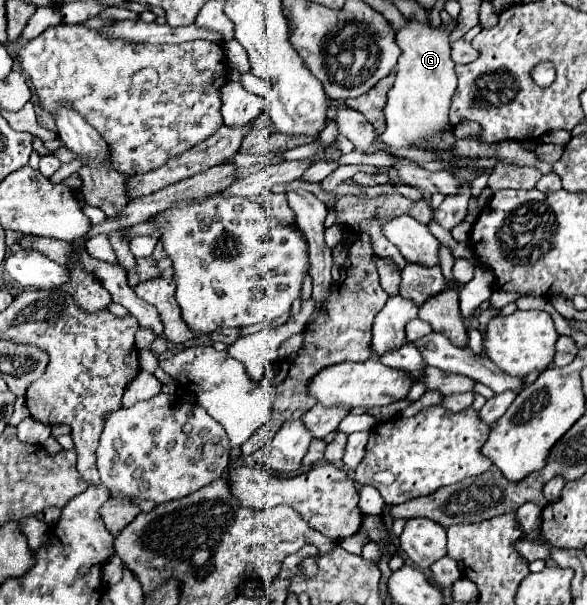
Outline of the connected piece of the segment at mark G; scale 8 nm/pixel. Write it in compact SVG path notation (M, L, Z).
M409 20L409 24L395 36L403 54L399 56L397 78L383 108L387 130L381 134L381 140L393 150L415 146L421 150L437 148L445 134L453 130L449 108L457 90L457 76L447 36L445 30L433 30L427 22L417 20Z

